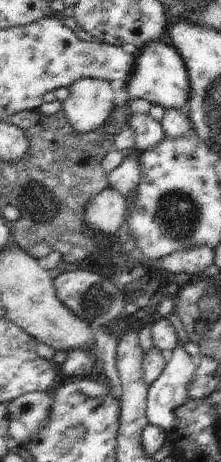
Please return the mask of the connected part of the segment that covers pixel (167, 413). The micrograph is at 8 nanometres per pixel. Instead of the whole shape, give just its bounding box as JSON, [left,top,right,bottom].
[145,345,195,435]

